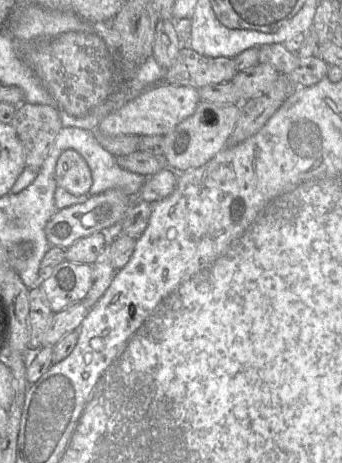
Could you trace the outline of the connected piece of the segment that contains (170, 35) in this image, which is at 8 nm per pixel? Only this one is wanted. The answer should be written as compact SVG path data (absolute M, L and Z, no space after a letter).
M159 19L156 24L153 57L165 70L175 61L183 47L174 27L174 19Z

